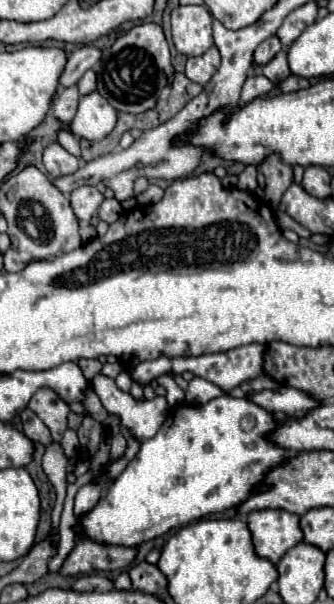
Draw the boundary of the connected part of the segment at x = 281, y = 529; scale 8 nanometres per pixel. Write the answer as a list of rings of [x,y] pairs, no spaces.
[[[277,508],[253,510],[247,516],[247,524],[253,534],[255,552],[277,564],[279,558],[289,548],[293,548],[303,540],[303,530],[299,520],[301,520],[299,514],[291,514],[287,510],[277,510]]]

